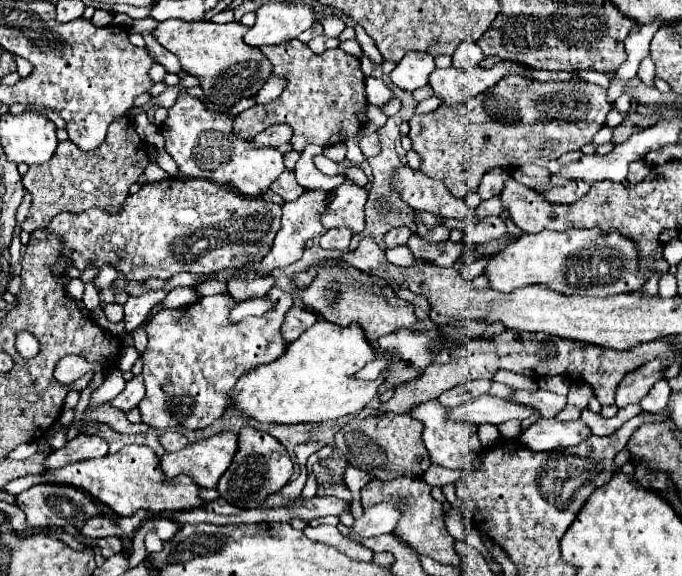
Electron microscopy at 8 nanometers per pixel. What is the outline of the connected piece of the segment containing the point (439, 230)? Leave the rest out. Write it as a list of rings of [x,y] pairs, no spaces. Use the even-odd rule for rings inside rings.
[[[415,217],[415,223],[417,225],[417,233],[426,241],[441,242],[449,239],[450,229],[447,227],[437,226],[435,229],[429,230],[421,223],[419,217]]]

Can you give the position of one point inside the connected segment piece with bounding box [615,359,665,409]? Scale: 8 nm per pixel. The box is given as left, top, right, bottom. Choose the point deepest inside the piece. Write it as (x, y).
(638, 383)

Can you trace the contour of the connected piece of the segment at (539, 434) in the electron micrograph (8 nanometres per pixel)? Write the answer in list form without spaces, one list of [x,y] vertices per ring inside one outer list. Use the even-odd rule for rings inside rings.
[[[539,419],[527,431],[521,433],[521,443],[533,451],[553,451],[559,447],[571,447],[583,443],[591,435],[591,429],[581,421],[557,421]]]

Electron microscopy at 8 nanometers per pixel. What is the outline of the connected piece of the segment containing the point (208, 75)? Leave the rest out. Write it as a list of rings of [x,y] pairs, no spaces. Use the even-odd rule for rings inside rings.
[[[179,19],[161,21],[153,37],[163,45],[167,51],[175,53],[181,61],[181,69],[189,75],[199,79],[199,87],[203,89],[205,97],[213,105],[231,107],[245,97],[253,97],[259,87],[271,77],[269,75],[269,59],[255,47],[249,47],[243,41],[247,27],[233,21],[227,25],[217,25],[211,21],[201,23],[181,23]]]

